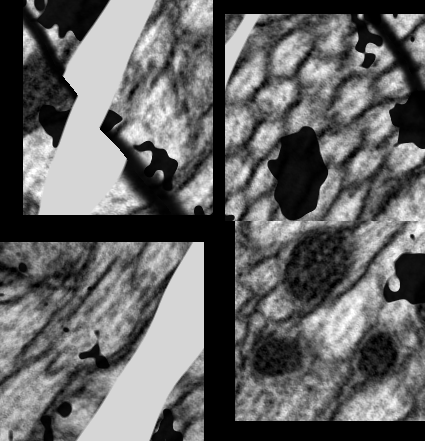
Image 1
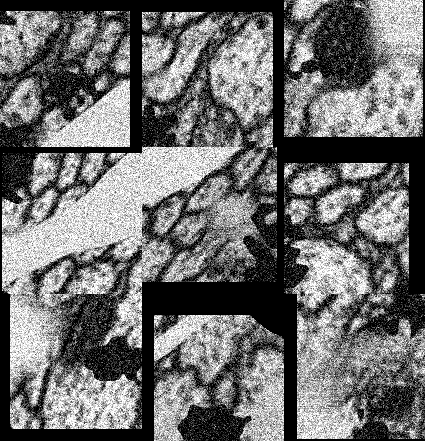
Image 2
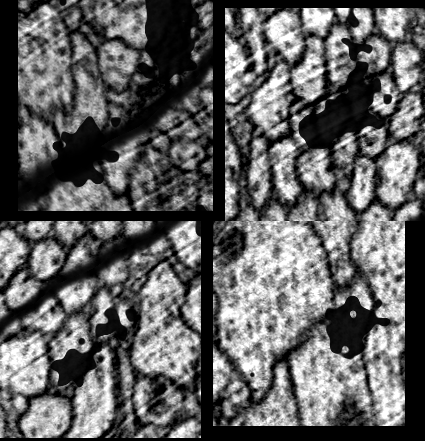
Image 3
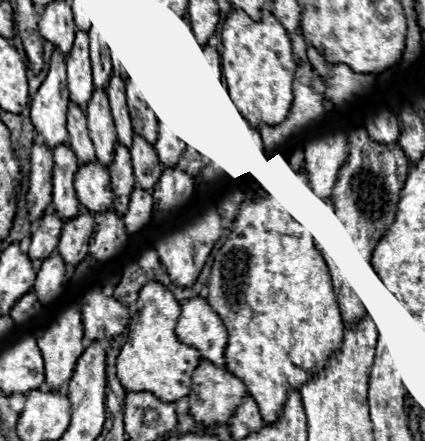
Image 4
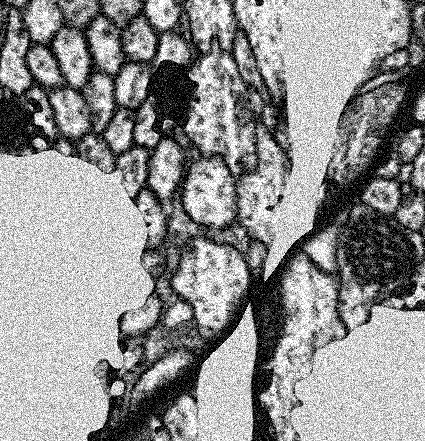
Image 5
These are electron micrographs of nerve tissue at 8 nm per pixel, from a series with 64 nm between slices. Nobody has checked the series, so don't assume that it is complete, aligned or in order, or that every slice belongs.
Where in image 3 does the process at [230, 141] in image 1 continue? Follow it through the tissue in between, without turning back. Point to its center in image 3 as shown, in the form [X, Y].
[397, 166]

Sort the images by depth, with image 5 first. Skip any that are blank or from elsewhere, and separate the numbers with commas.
5, 1, 2, 4, 3

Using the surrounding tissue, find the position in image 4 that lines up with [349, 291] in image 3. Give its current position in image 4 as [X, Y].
[357, 310]

